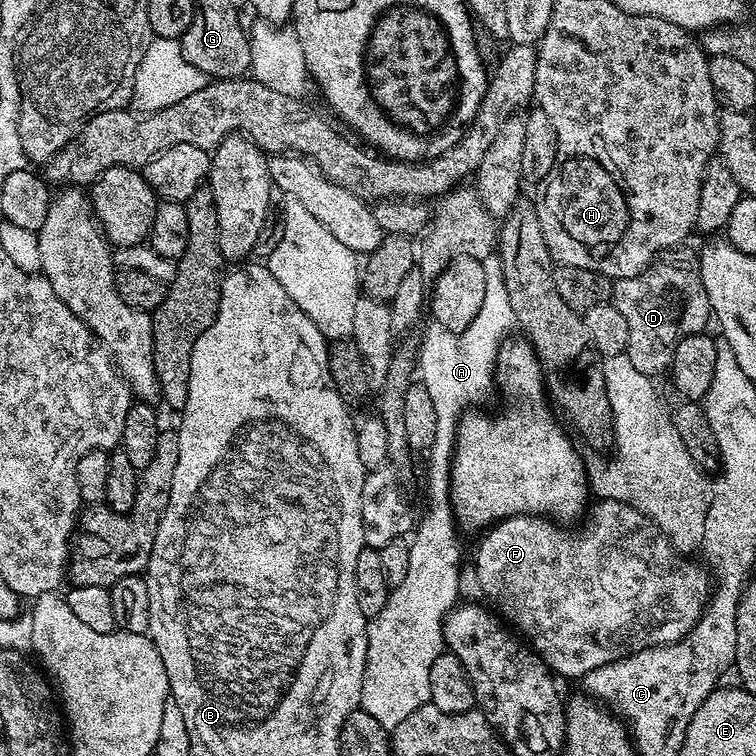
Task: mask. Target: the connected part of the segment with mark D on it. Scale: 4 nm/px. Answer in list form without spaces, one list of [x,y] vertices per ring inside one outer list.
[[[653,262],[635,277],[634,282],[625,283],[616,292],[614,303],[616,309],[626,318],[630,326],[630,342],[628,343],[627,356],[634,366],[634,370],[643,376],[656,378],[660,371],[667,369],[672,362],[672,349],[682,338],[695,332],[704,332],[707,329],[708,319],[713,319],[712,303],[708,291],[695,267],[683,268],[680,264],[660,264]]]

